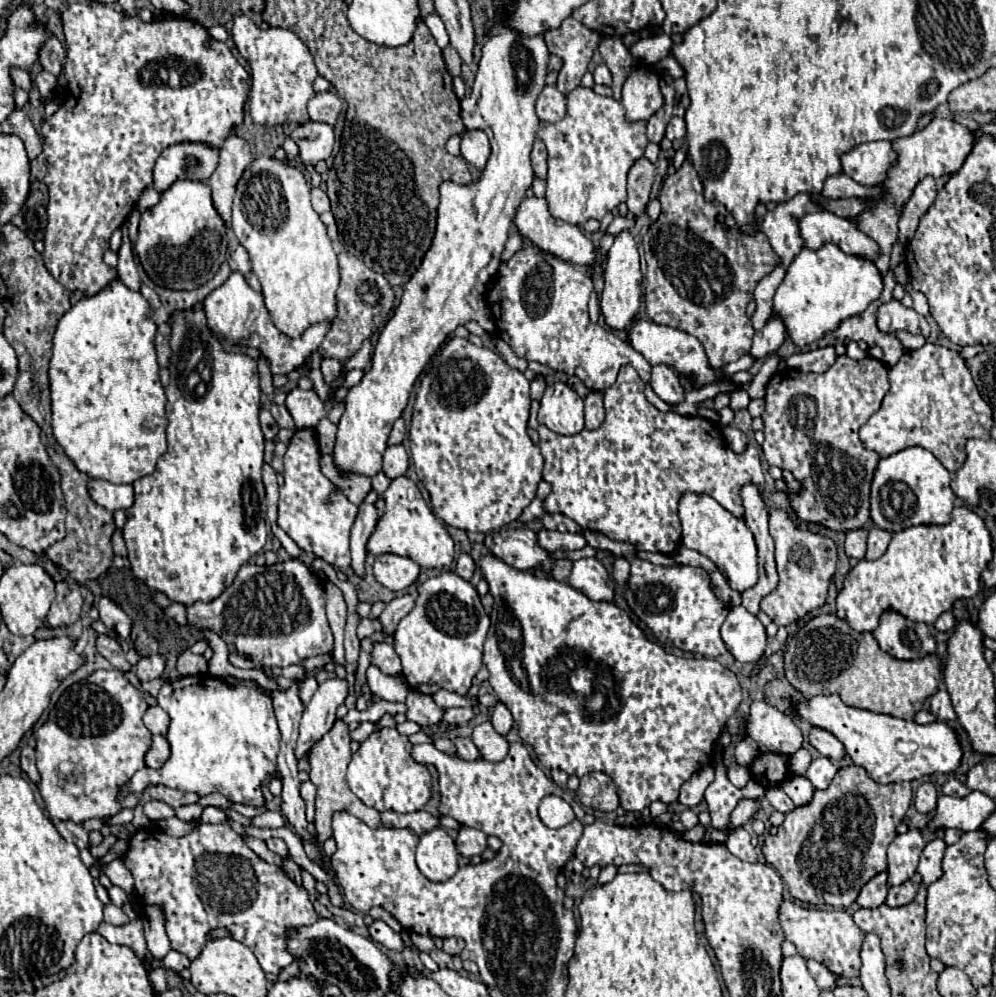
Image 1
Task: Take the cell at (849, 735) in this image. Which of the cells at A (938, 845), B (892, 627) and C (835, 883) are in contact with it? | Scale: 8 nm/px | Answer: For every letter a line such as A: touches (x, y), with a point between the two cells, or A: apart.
A: apart
B: apart
C: touches (876, 780)

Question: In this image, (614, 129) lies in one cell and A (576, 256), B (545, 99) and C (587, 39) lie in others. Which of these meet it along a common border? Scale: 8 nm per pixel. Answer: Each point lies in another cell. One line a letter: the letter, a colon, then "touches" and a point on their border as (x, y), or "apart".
A: touches (560, 218)
B: touches (560, 118)
C: touches (572, 90)

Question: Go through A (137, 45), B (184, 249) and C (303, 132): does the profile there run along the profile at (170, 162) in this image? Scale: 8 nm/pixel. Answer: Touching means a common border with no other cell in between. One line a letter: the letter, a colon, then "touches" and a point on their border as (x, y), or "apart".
A: touches (176, 144)
B: touches (183, 178)
C: apart

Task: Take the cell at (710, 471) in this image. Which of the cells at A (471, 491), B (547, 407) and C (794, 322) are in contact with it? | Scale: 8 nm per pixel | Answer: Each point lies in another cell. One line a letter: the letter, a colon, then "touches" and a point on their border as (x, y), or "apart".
A: touches (543, 460)
B: touches (560, 434)
C: apart

